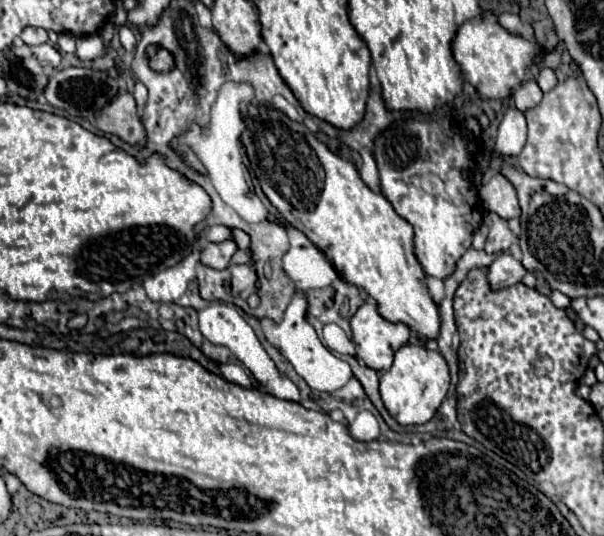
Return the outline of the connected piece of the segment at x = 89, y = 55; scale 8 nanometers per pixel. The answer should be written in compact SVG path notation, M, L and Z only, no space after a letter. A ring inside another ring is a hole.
M99 35L77 37L77 55L79 55L79 59L83 59L83 61L95 59L95 57L101 57L103 51L105 51L105 45L103 45Z

